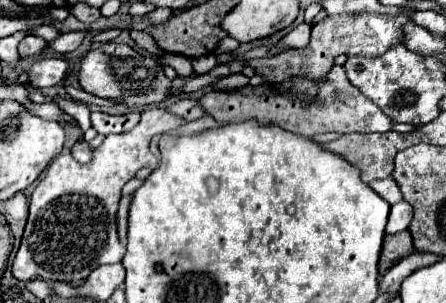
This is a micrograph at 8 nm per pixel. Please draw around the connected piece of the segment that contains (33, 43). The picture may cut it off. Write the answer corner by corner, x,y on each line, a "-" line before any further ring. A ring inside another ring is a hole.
28,35
19,42
18,53
21,58
31,58
31,56
37,56
45,50
47,42
39,36

